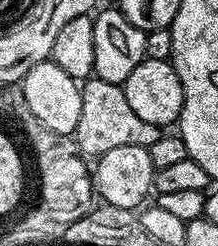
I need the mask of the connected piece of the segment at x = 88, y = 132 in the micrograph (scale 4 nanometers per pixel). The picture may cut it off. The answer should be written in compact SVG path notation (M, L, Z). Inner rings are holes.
M91 78L81 85L80 122L76 133L78 151L86 158L103 156L115 146L144 146L150 148L160 134L159 125L144 122L128 106L126 89L123 85Z

